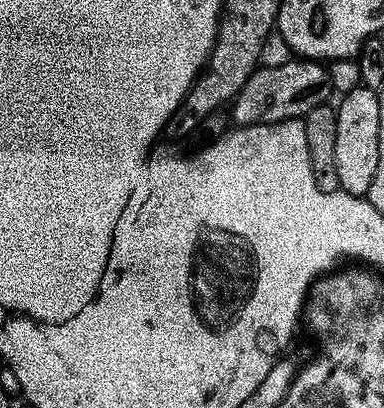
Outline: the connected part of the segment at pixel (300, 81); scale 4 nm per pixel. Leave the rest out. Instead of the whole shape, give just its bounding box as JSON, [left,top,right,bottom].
[231,59,330,127]

